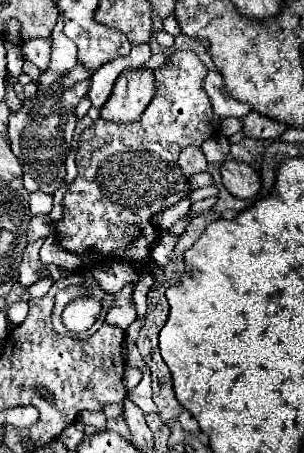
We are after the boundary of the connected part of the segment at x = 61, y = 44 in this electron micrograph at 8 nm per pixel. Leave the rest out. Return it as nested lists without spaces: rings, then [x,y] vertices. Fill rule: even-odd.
[[[57,18],[55,30],[53,30],[53,50],[51,50],[51,64],[41,74],[39,84],[51,86],[55,84],[67,70],[71,70],[77,64],[77,46],[63,34],[63,18]]]

